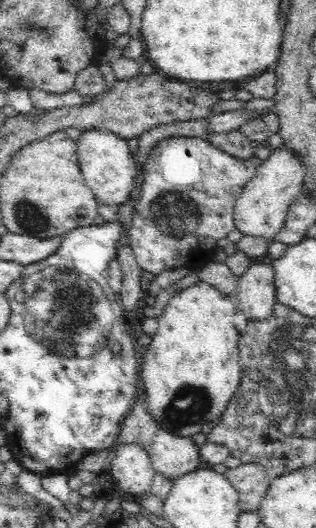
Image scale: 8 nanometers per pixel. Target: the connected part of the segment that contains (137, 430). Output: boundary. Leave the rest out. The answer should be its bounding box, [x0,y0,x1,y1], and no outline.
[117,383,200,481]

